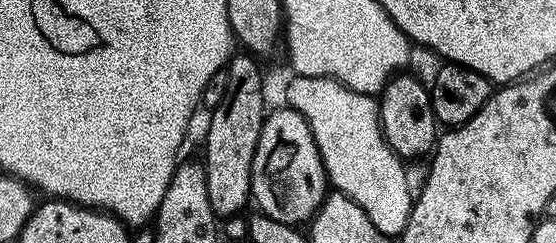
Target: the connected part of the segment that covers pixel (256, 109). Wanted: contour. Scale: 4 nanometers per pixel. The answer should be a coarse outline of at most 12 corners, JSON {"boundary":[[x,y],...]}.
{"boundary":[[250,53],[227,60],[201,162],[220,220],[252,202],[263,75]]}

